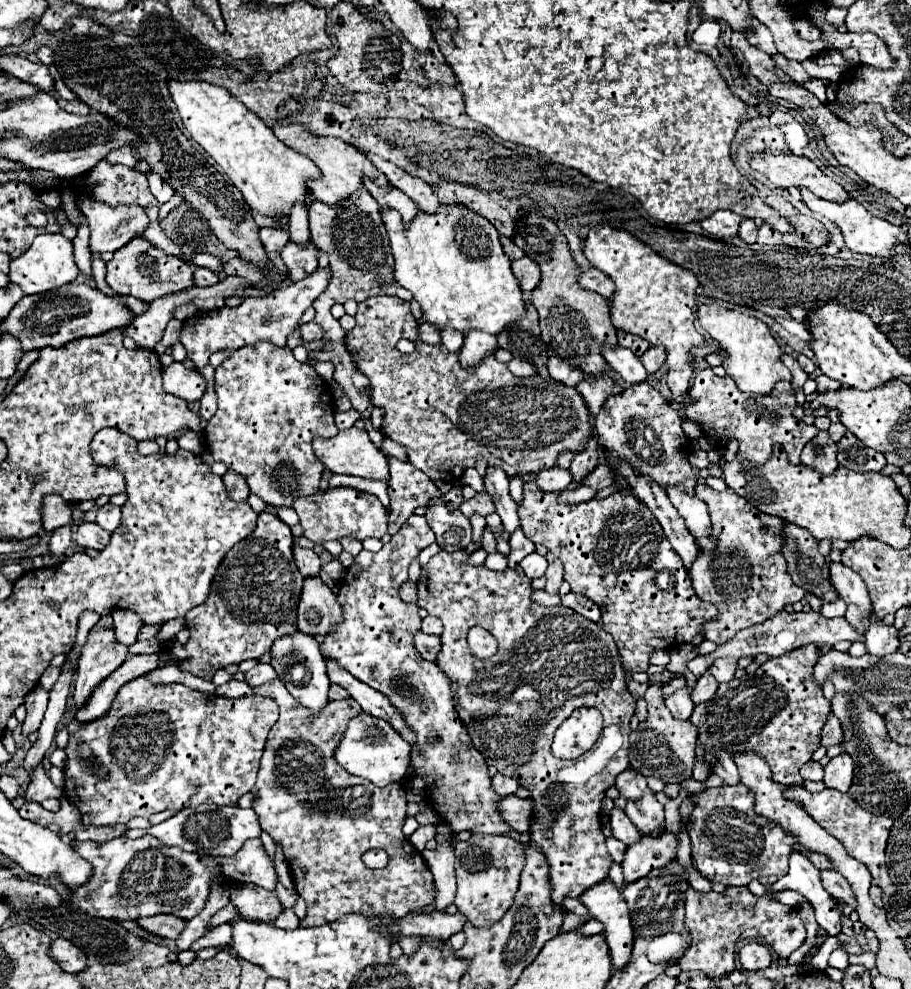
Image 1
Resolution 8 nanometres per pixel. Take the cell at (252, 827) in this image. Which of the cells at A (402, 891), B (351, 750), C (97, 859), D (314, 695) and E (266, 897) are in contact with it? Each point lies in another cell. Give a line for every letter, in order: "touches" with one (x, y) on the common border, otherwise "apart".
A: touches (257, 818)
B: apart
C: touches (199, 853)
D: apart
E: apart

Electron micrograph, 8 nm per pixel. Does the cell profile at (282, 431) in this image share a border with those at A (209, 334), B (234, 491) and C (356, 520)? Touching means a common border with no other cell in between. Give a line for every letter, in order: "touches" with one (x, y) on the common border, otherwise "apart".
A: touches (259, 342)
B: touches (242, 477)
C: touches (305, 497)

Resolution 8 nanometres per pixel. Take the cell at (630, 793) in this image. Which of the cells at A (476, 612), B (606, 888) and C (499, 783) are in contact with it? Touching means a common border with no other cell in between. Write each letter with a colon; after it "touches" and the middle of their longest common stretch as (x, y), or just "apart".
A: touches (618, 774)
B: apart
C: apart

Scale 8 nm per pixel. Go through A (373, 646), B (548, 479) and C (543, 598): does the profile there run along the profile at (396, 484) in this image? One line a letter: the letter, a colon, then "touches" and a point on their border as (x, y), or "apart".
A: touches (403, 523)
B: apart
C: apart

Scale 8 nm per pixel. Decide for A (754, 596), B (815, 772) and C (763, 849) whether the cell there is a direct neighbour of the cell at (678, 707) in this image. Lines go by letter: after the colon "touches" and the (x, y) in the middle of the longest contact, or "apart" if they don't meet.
A: apart
B: apart
C: apart

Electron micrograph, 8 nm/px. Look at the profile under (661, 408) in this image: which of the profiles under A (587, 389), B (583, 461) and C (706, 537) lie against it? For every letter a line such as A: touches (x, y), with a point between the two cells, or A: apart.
A: touches (606, 399)
B: touches (597, 440)
C: touches (682, 489)

